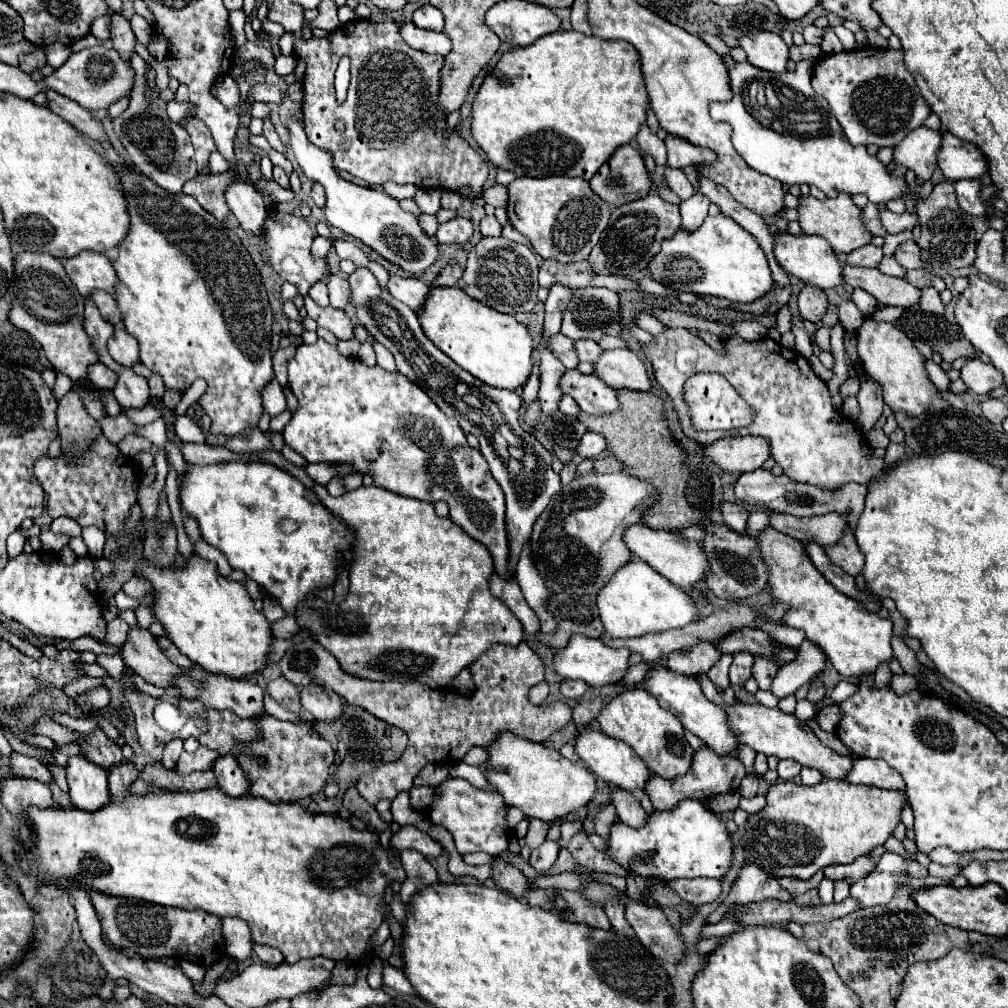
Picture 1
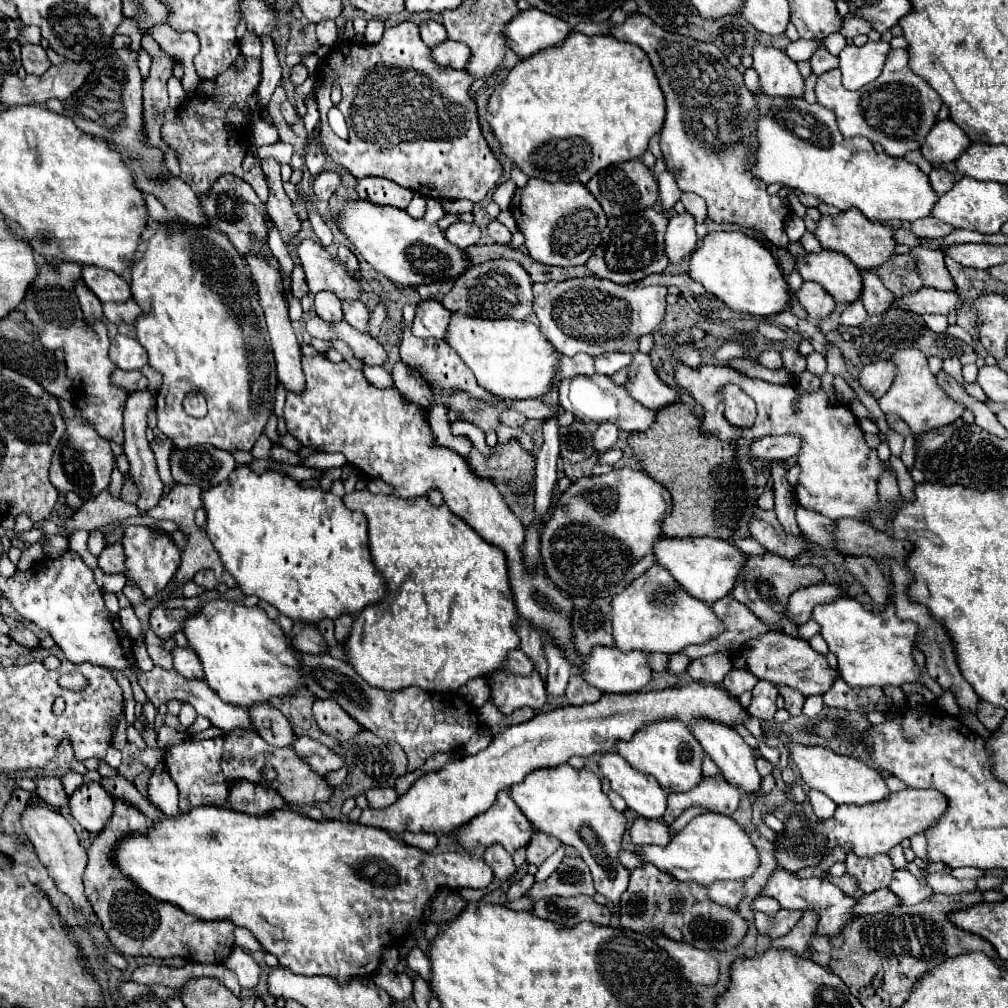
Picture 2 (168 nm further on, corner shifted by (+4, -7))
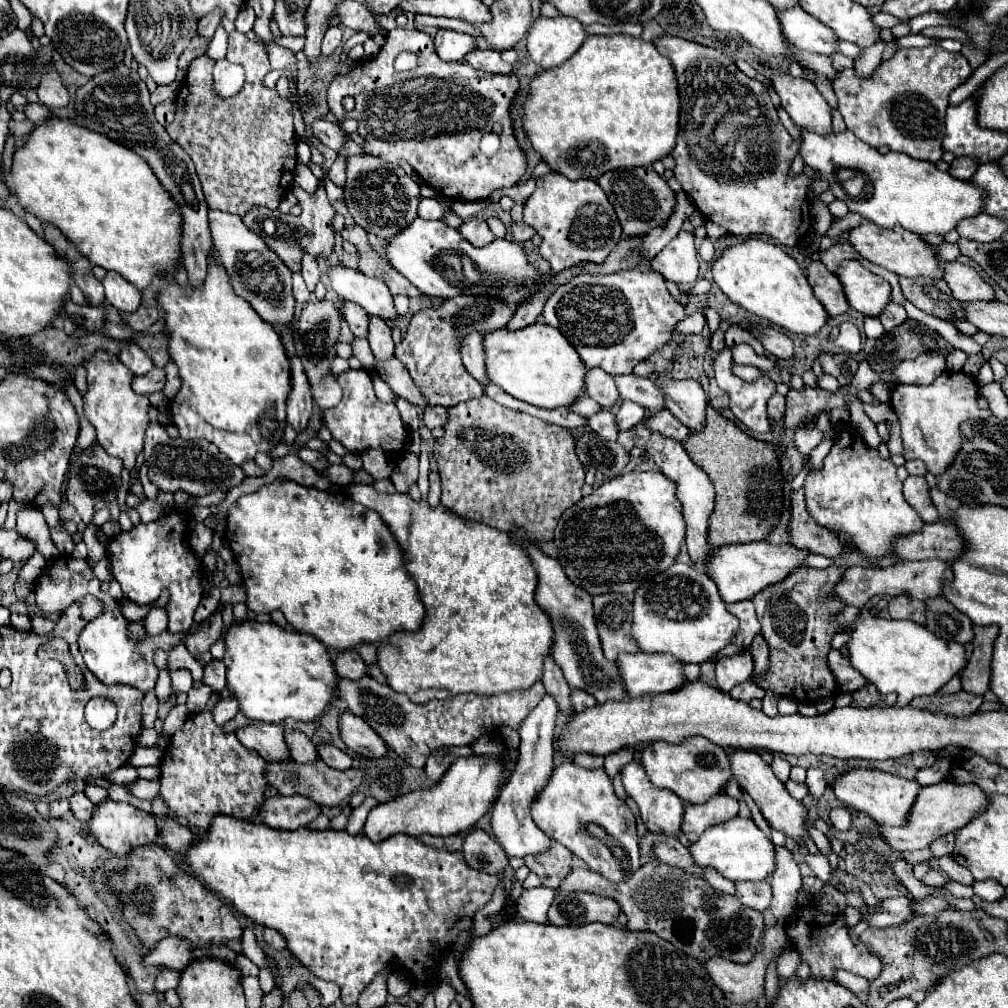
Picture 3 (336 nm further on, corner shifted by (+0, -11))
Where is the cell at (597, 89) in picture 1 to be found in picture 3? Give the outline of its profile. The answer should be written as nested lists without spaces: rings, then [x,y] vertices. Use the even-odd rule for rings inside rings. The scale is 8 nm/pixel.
[[[588,35],[582,43],[582,47],[560,67],[542,71],[532,79],[532,89],[528,93],[528,99],[524,103],[524,129],[526,135],[532,139],[532,145],[536,151],[544,157],[544,161],[552,167],[552,171],[558,171],[566,175],[568,179],[584,179],[584,177],[600,177],[606,171],[620,169],[620,167],[644,167],[652,165],[654,161],[662,159],[664,155],[670,155],[676,145],[678,135],[678,121],[680,121],[680,97],[678,97],[678,79],[674,75],[672,61],[658,53],[654,43],[630,37],[630,35]]]

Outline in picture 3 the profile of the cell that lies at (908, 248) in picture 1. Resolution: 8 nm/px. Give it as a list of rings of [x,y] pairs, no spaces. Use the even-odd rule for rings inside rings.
[[[958,261],[946,263],[946,275],[944,281],[950,285],[954,297],[958,301],[994,301],[996,293],[994,289],[980,279],[980,275]]]

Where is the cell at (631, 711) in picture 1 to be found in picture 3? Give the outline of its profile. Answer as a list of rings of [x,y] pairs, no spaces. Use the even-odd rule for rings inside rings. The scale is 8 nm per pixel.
[[[690,737],[680,745],[662,743],[662,741],[652,743],[642,751],[640,763],[656,787],[670,789],[686,803],[706,803],[710,797],[720,793],[724,785],[732,779],[726,751],[704,737]]]

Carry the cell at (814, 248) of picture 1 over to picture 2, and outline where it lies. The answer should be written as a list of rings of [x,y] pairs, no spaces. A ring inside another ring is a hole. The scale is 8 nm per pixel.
[[[822,249],[820,253],[794,257],[794,269],[804,281],[822,285],[838,303],[852,303],[860,297],[862,279],[858,267],[838,251]]]

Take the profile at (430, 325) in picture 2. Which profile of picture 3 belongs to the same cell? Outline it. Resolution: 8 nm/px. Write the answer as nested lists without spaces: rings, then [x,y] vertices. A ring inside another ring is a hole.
[[[470,333],[462,341],[462,361],[468,369],[468,373],[480,381],[484,387],[490,385],[490,379],[486,375],[486,361],[484,361],[484,347],[482,347],[482,335],[480,333]]]

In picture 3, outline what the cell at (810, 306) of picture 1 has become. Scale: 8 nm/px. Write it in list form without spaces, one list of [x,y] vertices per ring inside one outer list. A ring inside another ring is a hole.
[[[812,261],[810,267],[806,269],[806,275],[810,279],[810,285],[814,287],[814,295],[826,307],[830,317],[842,315],[850,309],[842,283],[836,273],[830,273],[820,261]]]

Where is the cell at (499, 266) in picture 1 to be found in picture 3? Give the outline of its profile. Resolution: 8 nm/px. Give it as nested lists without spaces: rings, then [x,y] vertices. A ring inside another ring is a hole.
[[[460,295],[450,301],[444,301],[440,307],[428,307],[414,313],[406,335],[396,345],[396,357],[406,365],[410,377],[418,383],[422,395],[430,399],[434,405],[450,407],[454,403],[462,403],[482,395],[482,385],[466,371],[460,357],[460,341],[472,333],[490,333],[502,329],[506,319],[510,319],[514,307],[504,307],[496,299],[484,297],[468,297]]]

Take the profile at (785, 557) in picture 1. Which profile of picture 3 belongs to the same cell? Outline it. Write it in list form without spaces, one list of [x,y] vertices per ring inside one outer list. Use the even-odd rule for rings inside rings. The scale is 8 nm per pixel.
[[[868,609],[858,617],[858,625],[850,631],[852,639],[848,643],[850,661],[880,693],[898,693],[896,704],[908,705],[914,697],[932,695],[940,691],[954,675],[962,673],[966,667],[966,647],[960,643],[950,643],[938,639],[924,625],[914,621],[888,621],[872,617]]]

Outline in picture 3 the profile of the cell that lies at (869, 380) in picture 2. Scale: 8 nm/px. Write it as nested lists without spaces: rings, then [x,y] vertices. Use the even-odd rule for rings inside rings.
[[[924,353],[916,359],[902,361],[892,369],[898,383],[918,383],[930,385],[938,375],[946,371],[946,353]]]

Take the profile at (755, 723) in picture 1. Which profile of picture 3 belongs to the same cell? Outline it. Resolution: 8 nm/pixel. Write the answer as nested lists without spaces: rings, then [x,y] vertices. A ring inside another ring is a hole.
[[[854,769],[848,771],[844,777],[836,779],[834,795],[846,807],[868,813],[876,823],[884,827],[904,827],[908,823],[908,815],[920,787],[922,785],[916,779],[902,779],[890,773],[882,773],[878,769]]]

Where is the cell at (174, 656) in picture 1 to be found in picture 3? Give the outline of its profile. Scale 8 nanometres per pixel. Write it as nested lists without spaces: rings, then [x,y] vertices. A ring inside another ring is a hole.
[[[212,661],[204,667],[204,685],[212,687],[214,691],[222,691],[226,687],[226,665],[222,661]]]

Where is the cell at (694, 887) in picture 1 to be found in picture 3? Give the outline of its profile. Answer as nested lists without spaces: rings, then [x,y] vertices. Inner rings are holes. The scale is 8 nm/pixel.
[[[738,881],[736,897],[756,911],[766,911],[772,901],[772,887],[768,881]]]

